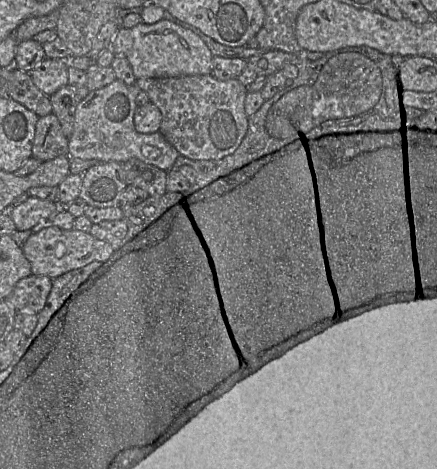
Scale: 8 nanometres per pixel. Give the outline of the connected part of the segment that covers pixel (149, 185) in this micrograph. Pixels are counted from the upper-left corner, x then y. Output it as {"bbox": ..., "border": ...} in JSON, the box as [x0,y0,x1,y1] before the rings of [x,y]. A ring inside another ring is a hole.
{"bbox":[122,159,167,197],"border":[[[130,159],[122,164],[126,185],[138,186],[145,190],[150,197],[161,197],[167,192],[166,171],[138,159]]]}

